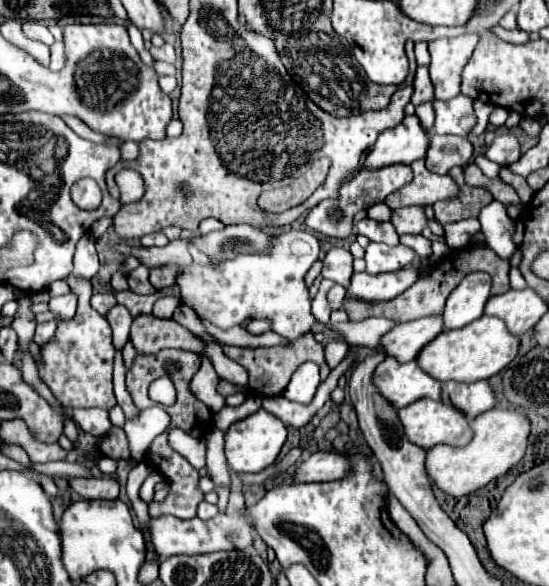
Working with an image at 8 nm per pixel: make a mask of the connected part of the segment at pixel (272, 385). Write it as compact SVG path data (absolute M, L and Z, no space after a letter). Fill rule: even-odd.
M303 333L299 339L293 339L289 341L287 345L275 345L275 347L257 347L257 349L245 349L245 347L229 347L225 345L223 351L237 363L243 363L243 367L247 367L247 373L249 373L249 391L251 393L257 393L257 395L263 395L263 397L273 397L273 395L279 395L291 375L297 371L299 365L303 365L305 361L313 361L319 365L321 369L321 379L325 379L329 375L329 365L325 363L323 359L323 345L315 341L313 333Z

